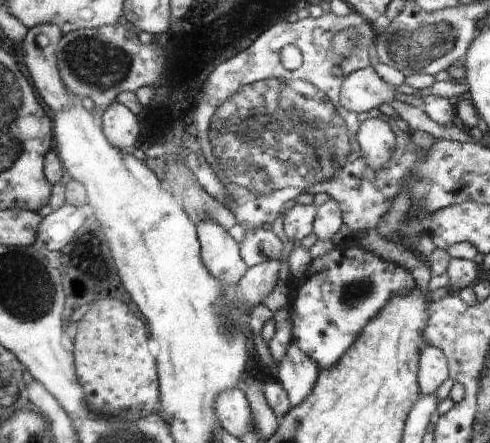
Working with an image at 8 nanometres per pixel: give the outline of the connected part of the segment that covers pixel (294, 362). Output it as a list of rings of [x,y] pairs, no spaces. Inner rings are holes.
[[[291,341],[283,360],[273,371],[281,387],[287,392],[290,406],[295,408],[310,397],[318,381],[320,368],[307,354],[301,354],[299,346]]]

